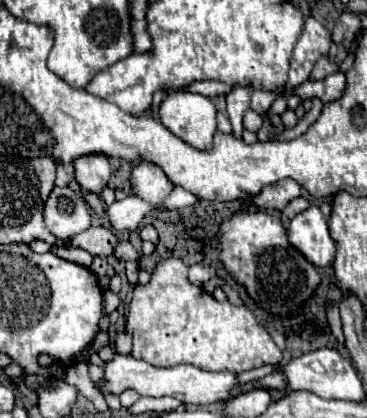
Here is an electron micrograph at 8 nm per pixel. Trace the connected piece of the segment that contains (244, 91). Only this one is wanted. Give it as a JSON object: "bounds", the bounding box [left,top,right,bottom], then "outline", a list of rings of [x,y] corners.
{"bounds":[227,86,251,138],"outline":[[[237,86],[233,92],[227,94],[227,114],[233,124],[235,138],[241,138],[243,134],[241,118],[243,118],[243,112],[249,108],[249,98],[251,98],[251,86]]]}

